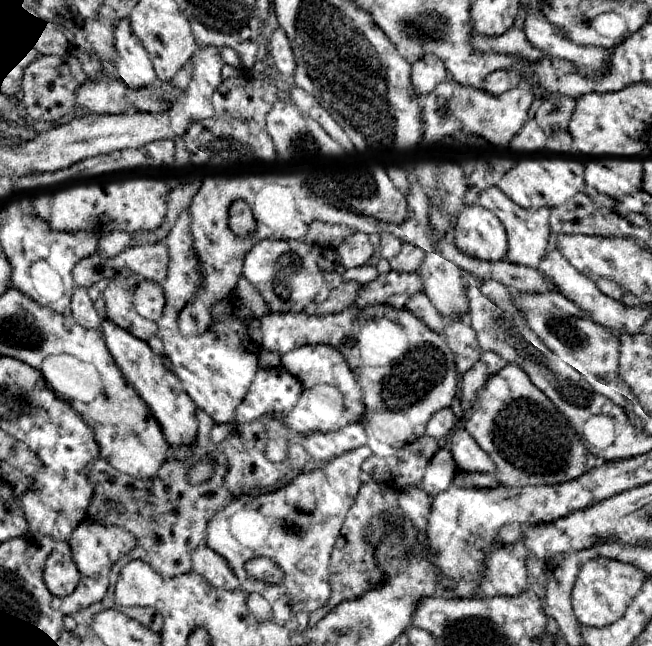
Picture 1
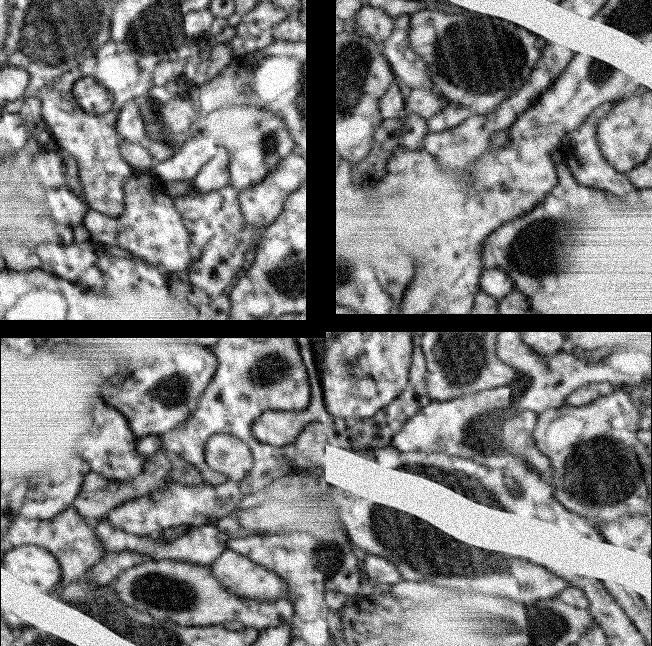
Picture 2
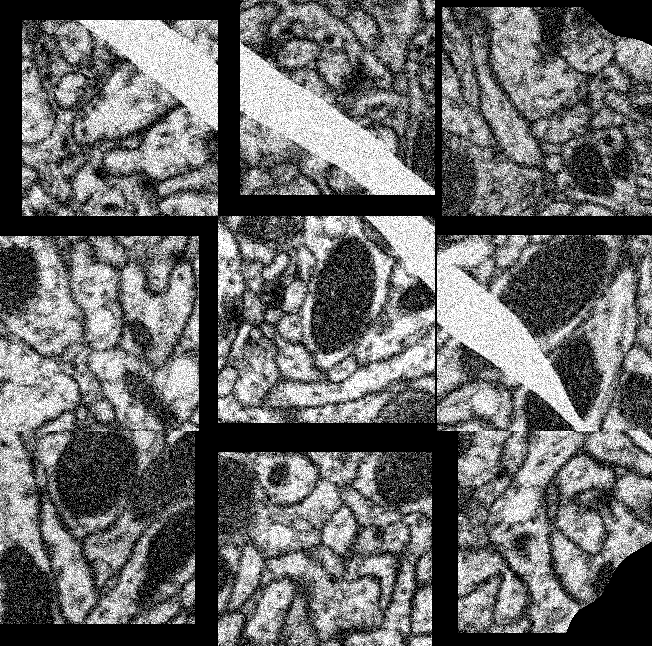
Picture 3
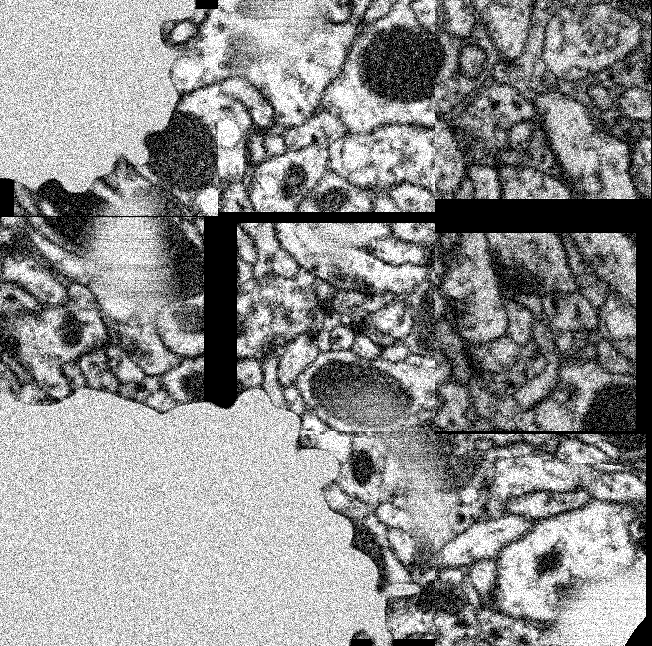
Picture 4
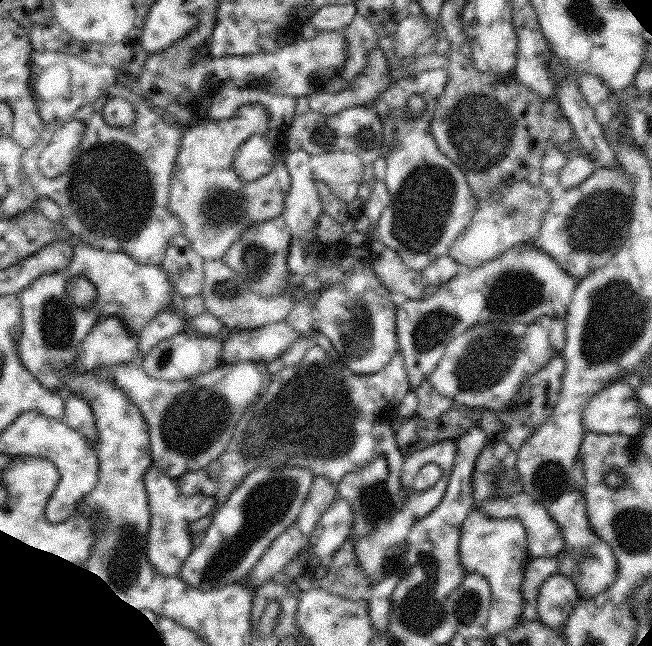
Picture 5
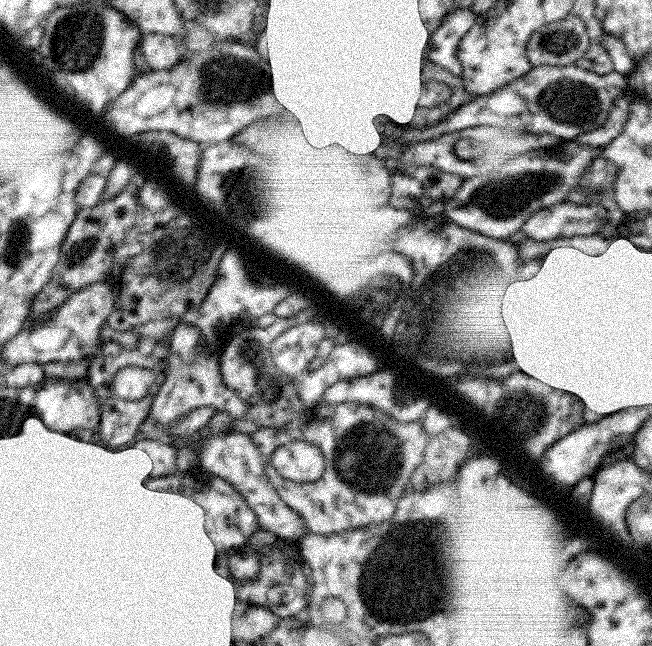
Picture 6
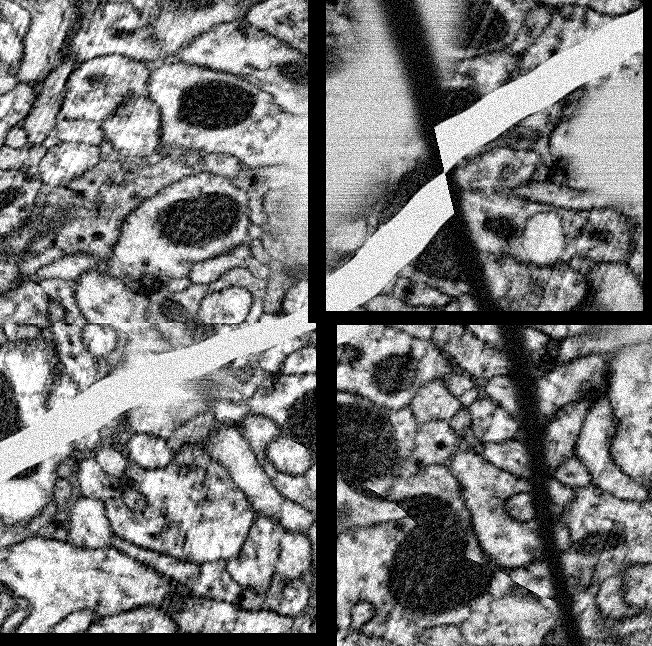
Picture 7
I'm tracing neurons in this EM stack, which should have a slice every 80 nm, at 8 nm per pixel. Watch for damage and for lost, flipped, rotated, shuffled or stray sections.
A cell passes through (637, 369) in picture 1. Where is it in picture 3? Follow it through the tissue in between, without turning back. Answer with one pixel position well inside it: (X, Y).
(152, 619)

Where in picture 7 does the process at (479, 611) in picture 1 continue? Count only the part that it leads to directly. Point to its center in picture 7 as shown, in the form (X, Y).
(611, 533)

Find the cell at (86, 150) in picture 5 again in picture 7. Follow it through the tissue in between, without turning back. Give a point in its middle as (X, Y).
(441, 567)

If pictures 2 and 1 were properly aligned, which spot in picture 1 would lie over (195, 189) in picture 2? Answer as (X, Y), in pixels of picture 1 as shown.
(280, 358)

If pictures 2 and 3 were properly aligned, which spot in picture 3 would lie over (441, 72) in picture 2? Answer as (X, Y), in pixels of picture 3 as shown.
(104, 431)

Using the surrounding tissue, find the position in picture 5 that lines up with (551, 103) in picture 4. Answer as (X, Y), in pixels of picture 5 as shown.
(157, 35)

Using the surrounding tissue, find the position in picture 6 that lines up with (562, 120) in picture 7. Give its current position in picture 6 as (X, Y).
(628, 179)

